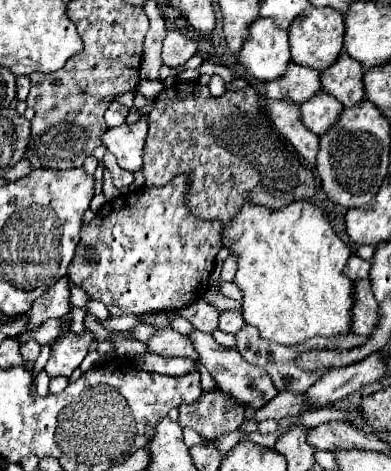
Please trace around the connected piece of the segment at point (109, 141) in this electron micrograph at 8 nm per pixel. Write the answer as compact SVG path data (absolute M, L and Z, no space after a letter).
M147 114L135 124L123 124L117 128L109 128L103 134L103 146L115 154L119 166L129 172L137 172L143 168L143 150L137 144L145 144L147 138Z

